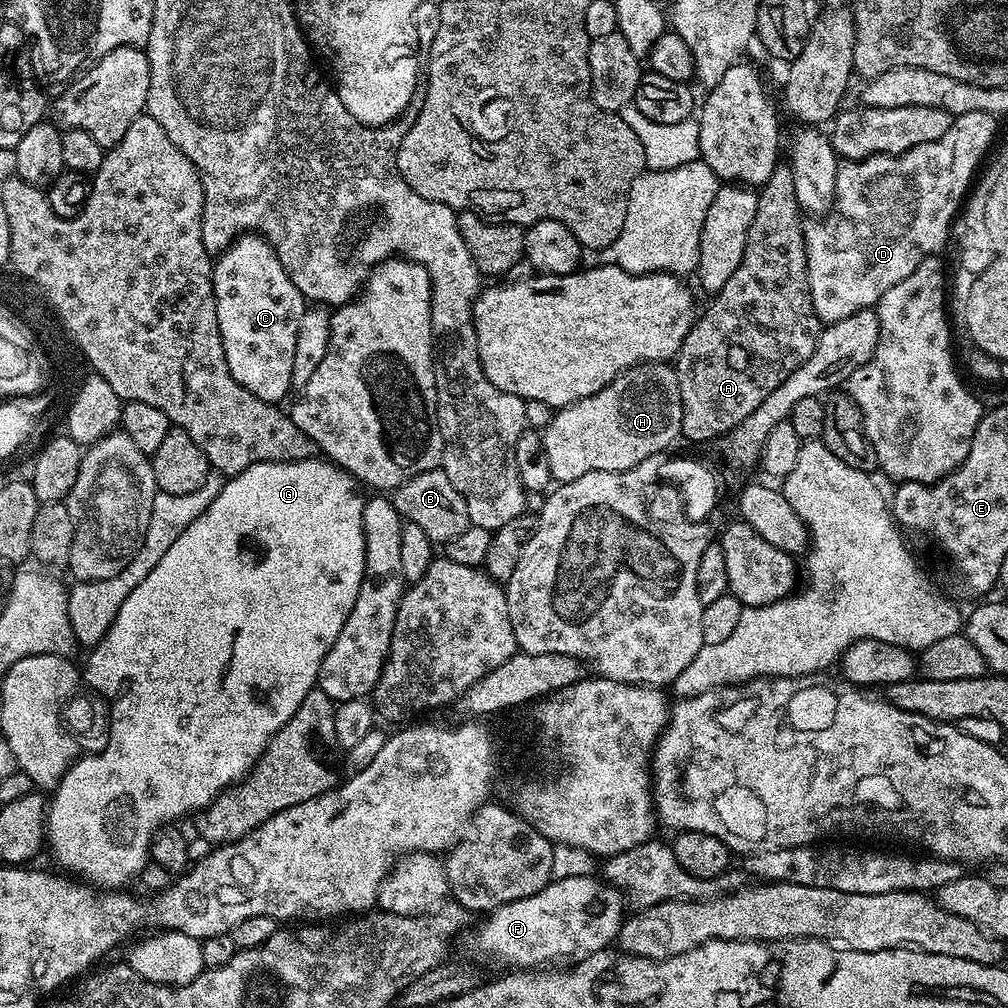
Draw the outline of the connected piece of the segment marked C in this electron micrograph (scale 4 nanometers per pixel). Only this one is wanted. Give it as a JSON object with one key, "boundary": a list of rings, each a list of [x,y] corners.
{"boundary":[[[241,234],[232,241],[230,247],[219,253],[212,270],[212,285],[216,295],[218,330],[222,334],[222,346],[230,374],[243,388],[250,390],[250,394],[262,398],[267,404],[279,405],[280,399],[293,391],[294,350],[306,307],[304,296],[298,286],[294,286],[290,274],[286,274],[272,245],[259,234]]]}

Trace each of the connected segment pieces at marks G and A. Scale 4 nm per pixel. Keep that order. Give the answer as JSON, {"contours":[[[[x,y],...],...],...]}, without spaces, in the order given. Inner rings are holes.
{"contours":[[[[327,458],[267,460],[264,464],[251,464],[249,468],[242,470],[236,476],[225,479],[218,498],[214,498],[214,502],[210,502],[208,509],[198,518],[194,518],[194,522],[190,522],[190,526],[186,526],[186,530],[182,530],[182,534],[178,534],[178,539],[174,541],[174,546],[170,546],[170,550],[166,550],[165,556],[162,557],[162,562],[158,562],[158,566],[154,566],[154,570],[150,570],[150,574],[146,574],[146,578],[142,582],[138,582],[138,586],[134,586],[134,590],[130,590],[130,598],[126,598],[126,602],[122,602],[122,610],[118,610],[118,618],[114,618],[110,630],[103,636],[99,644],[87,653],[88,665],[83,665],[82,668],[83,683],[93,693],[103,697],[110,705],[108,744],[100,752],[85,754],[75,764],[69,766],[66,774],[60,779],[60,783],[56,785],[50,796],[48,822],[46,825],[46,844],[49,849],[52,847],[53,858],[65,868],[61,868],[65,873],[72,874],[72,871],[76,871],[77,874],[75,873],[75,875],[81,881],[87,882],[89,885],[95,886],[100,890],[120,890],[125,887],[124,883],[127,880],[135,881],[149,863],[152,840],[156,837],[158,829],[165,827],[166,822],[180,822],[176,820],[182,819],[183,816],[190,815],[189,817],[191,817],[193,814],[210,807],[220,793],[227,792],[229,788],[241,783],[244,777],[256,765],[257,760],[260,759],[260,755],[268,747],[268,743],[274,738],[277,730],[294,715],[298,710],[298,706],[302,706],[306,694],[310,694],[313,688],[317,687],[320,679],[320,663],[322,658],[326,658],[330,646],[334,646],[334,638],[338,638],[338,633],[342,630],[342,626],[346,626],[346,618],[350,618],[350,610],[354,610],[354,598],[358,598],[358,590],[362,586],[362,578],[364,577],[365,497],[363,495],[360,496],[360,492],[356,487],[358,487],[358,484],[352,475]]],[[[778,166],[759,189],[758,210],[738,270],[734,270],[734,274],[726,278],[726,286],[711,297],[712,305],[699,313],[674,358],[684,407],[680,434],[685,441],[719,441],[731,428],[737,428],[742,418],[754,414],[766,396],[783,384],[784,379],[814,352],[822,321],[814,310],[810,294],[808,255],[804,249],[806,229],[800,225],[800,216],[802,209],[794,194],[792,169]]]]}

